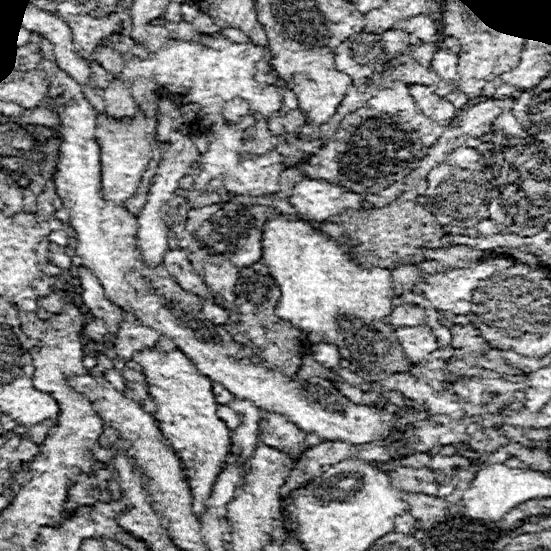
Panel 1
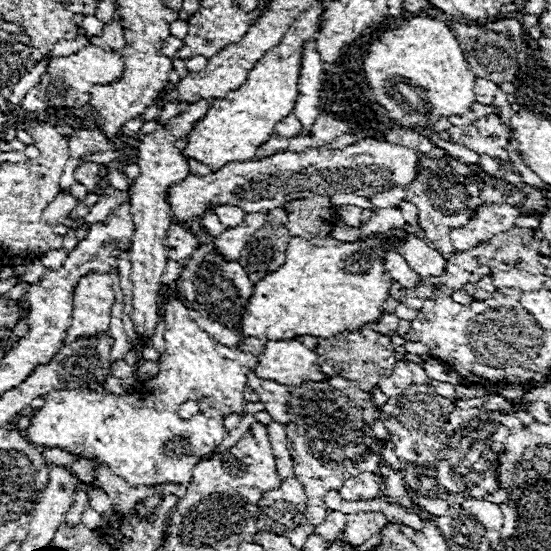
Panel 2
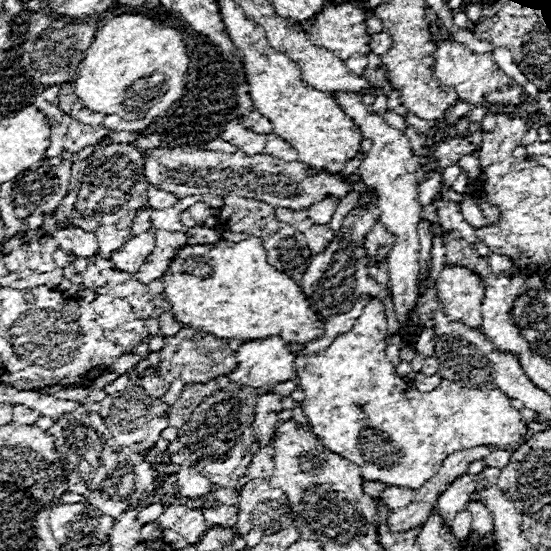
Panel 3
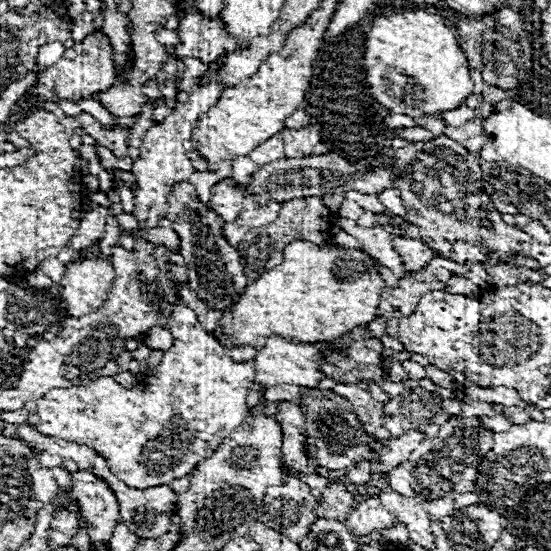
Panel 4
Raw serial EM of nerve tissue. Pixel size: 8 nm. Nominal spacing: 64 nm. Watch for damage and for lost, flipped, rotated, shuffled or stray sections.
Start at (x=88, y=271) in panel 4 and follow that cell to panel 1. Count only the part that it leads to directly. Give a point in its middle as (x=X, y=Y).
(x=126, y=147)

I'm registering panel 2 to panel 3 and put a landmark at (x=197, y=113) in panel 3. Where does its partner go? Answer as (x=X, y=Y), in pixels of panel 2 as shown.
(x=353, y=113)

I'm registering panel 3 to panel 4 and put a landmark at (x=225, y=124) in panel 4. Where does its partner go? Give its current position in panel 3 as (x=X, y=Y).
(x=325, y=124)

